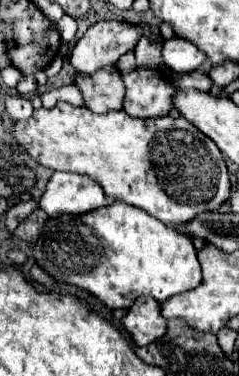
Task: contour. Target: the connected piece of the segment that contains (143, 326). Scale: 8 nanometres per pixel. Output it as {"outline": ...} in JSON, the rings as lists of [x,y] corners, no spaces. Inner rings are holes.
{"outline":[[[146,295],[136,299],[122,323],[136,345],[148,345],[166,333],[166,319],[162,319],[160,303]]]}

